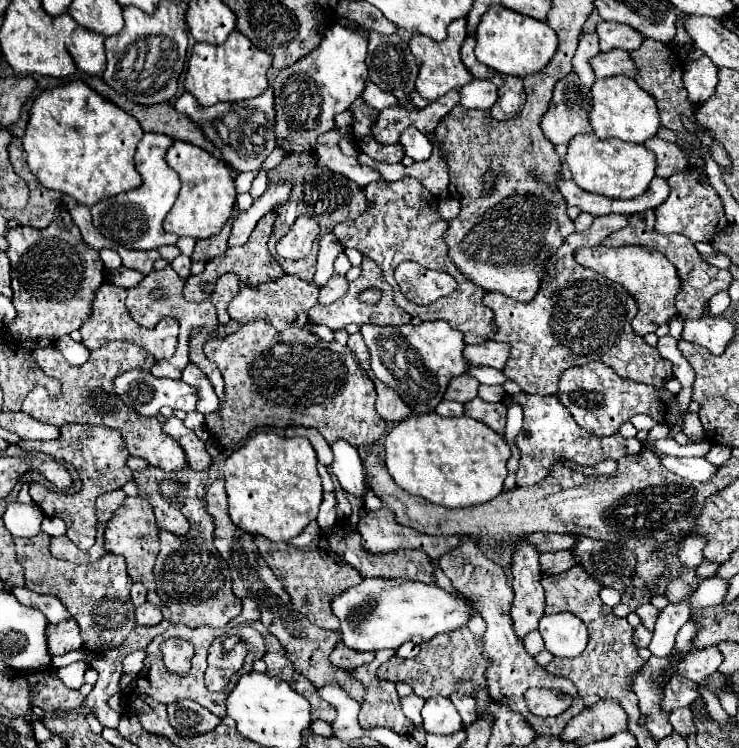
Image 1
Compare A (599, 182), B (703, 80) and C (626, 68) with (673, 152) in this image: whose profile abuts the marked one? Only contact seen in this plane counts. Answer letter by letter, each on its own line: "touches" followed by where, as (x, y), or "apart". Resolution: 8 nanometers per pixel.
A: touches (655, 157)
B: apart
C: apart

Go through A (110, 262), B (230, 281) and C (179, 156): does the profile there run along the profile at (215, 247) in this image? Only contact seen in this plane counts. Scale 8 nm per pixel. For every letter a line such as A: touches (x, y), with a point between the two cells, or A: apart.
A: apart
B: apart
C: touches (216, 233)

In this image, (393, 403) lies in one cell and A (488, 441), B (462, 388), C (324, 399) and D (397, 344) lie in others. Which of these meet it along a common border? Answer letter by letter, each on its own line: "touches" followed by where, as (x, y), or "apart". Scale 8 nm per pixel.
A: touches (401, 420)
B: apart
C: touches (375, 402)
D: touches (395, 391)

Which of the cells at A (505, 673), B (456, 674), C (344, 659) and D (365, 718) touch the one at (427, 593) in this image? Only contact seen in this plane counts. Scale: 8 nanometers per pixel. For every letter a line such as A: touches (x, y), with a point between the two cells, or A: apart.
A: touches (468, 600)
B: touches (441, 632)
C: touches (356, 649)
D: touches (384, 649)

